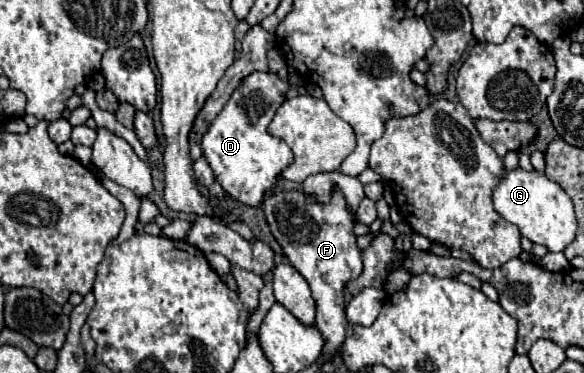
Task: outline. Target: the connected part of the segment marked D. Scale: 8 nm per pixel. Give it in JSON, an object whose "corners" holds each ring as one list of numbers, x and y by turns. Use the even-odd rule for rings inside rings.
{"corners":[[272,71,250,73,244,77,244,81,240,81,224,109,212,119,210,127,200,139,202,153,212,167,216,181,228,195,244,205,260,207,264,193,276,185,282,171,294,161,292,149,280,137,268,135,272,117,284,103,286,93,294,87,298,87,294,79,284,81]]}

